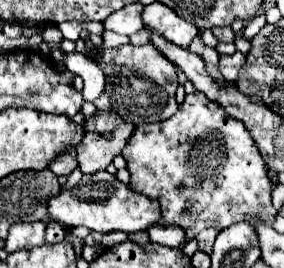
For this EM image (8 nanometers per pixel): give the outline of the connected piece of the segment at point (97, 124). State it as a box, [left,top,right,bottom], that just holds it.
[76,111,134,175]

